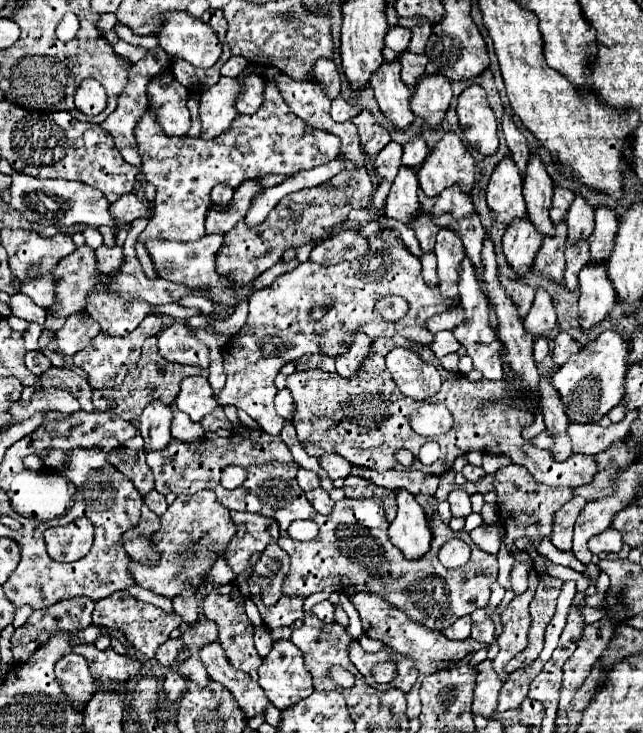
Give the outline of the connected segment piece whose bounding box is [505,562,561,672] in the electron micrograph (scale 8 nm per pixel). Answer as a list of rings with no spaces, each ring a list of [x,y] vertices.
[[[535,562],[535,570],[541,574],[541,582],[539,588],[535,592],[535,598],[531,600],[529,612],[531,612],[531,630],[529,630],[529,644],[525,650],[521,650],[507,666],[507,672],[515,672],[519,668],[525,668],[527,664],[531,664],[541,648],[543,648],[543,634],[547,624],[551,622],[553,614],[555,614],[555,604],[557,604],[557,596],[561,590],[561,580],[551,578],[549,574],[545,574],[545,566],[541,562]]]

